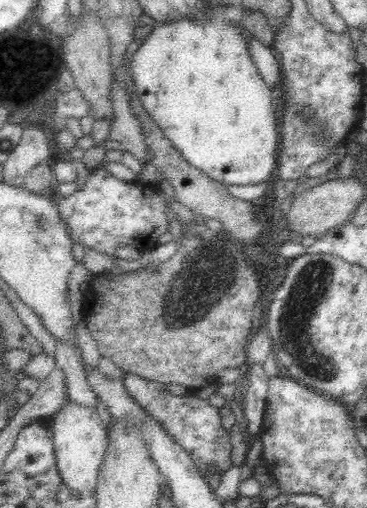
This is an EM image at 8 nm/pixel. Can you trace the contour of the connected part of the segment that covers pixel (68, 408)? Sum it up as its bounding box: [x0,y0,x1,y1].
[51,400,108,492]

